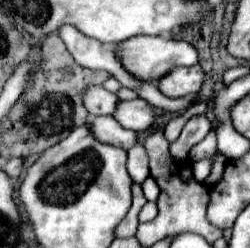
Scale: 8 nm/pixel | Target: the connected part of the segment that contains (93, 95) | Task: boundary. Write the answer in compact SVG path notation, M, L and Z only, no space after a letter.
M90 85L82 91L82 101L90 115L112 115L112 111L116 109L118 97L110 91L106 91L104 87Z

